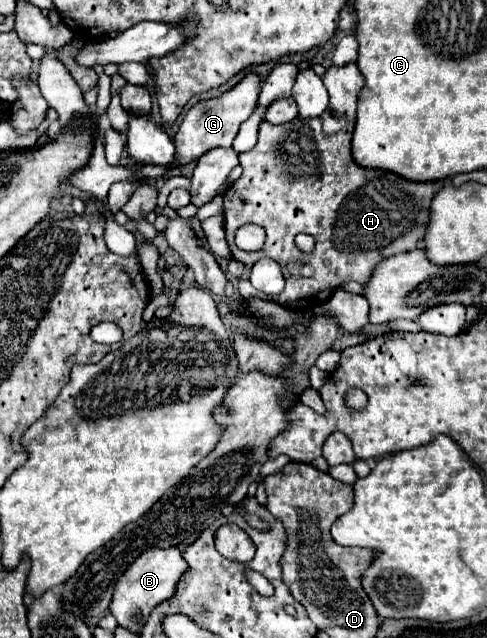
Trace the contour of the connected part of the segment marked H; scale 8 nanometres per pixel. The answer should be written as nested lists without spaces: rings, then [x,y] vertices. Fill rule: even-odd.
[[[347,64],[347,66],[339,66],[339,68],[337,68],[337,66],[331,66],[331,68],[325,72],[325,76],[323,76],[323,84],[325,84],[325,88],[327,88],[327,92],[329,92],[329,98],[331,98],[329,110],[323,112],[321,116],[315,116],[315,118],[295,118],[295,120],[291,120],[291,122],[287,122],[287,124],[279,124],[279,126],[261,122],[261,126],[259,126],[259,140],[257,140],[255,148],[249,150],[249,152],[239,154],[239,162],[241,162],[241,166],[243,166],[243,176],[241,176],[237,182],[233,182],[231,186],[227,186],[227,190],[225,190],[225,194],[223,194],[223,202],[225,202],[225,210],[223,210],[223,216],[225,216],[225,240],[227,240],[227,244],[229,244],[231,256],[247,266],[245,272],[239,276],[239,292],[241,292],[241,296],[243,296],[243,298],[259,296],[259,298],[263,298],[263,300],[277,302],[277,304],[281,304],[281,306],[285,306],[285,308],[289,308],[289,310],[295,310],[295,312],[311,310],[311,308],[323,304],[323,302],[331,296],[331,292],[333,292],[335,288],[339,288],[341,282],[355,280],[355,282],[359,282],[359,284],[365,284],[365,282],[371,278],[373,268],[375,268],[381,260],[385,260],[385,258],[389,258],[389,256],[393,256],[393,254],[401,254],[401,252],[409,252],[411,248],[417,248],[419,242],[423,240],[423,234],[425,234],[425,228],[427,228],[427,222],[429,222],[431,200],[433,200],[435,192],[443,186],[443,182],[425,182],[425,184],[417,184],[417,182],[407,182],[407,180],[403,180],[401,176],[391,174],[391,172],[359,168],[359,166],[353,162],[353,156],[351,156],[351,136],[353,136],[353,128],[355,128],[357,94],[359,94],[359,90],[363,88],[365,78],[363,78],[363,74],[359,72],[357,64]],[[249,222],[261,226],[261,228],[267,232],[265,246],[263,246],[261,250],[257,250],[257,252],[243,252],[243,250],[237,250],[235,240],[233,240],[237,228],[243,226],[243,224],[249,224]],[[301,232],[303,232],[303,234],[311,234],[311,236],[315,238],[315,248],[313,248],[313,252],[309,252],[309,254],[301,252],[301,250],[295,246],[295,236],[301,234]],[[261,258],[273,258],[273,260],[281,266],[281,272],[283,272],[283,278],[285,278],[285,290],[283,290],[281,294],[277,294],[277,296],[267,296],[267,294],[263,294],[263,292],[251,288],[251,284],[249,284],[249,270],[251,270],[251,266],[253,266],[257,260],[261,260]]]

